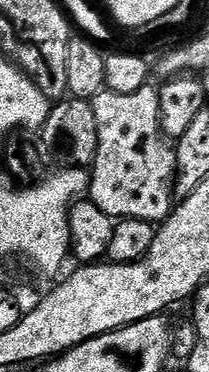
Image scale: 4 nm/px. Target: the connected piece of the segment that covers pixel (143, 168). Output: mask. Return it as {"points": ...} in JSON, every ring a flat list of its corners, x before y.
{"points":[[148,86,133,94,117,94,105,90,93,97,91,105,93,114,97,114,97,158,89,169,89,199,116,222,144,220,158,225,171,215,177,200,175,149,172,141,163,135,159,88]]}

